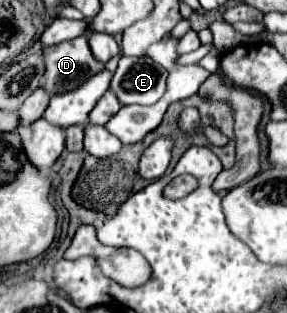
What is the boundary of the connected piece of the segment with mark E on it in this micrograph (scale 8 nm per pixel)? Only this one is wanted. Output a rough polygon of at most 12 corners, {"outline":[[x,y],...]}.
{"outline":[[122,56],[110,88],[122,104],[154,104],[166,70]]}

